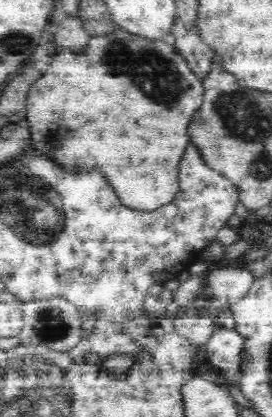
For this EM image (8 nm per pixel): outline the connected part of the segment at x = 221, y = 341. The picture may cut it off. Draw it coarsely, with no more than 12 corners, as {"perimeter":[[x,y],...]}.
{"perimeter":[[218,327],[205,343],[210,365],[238,383],[244,338]]}

